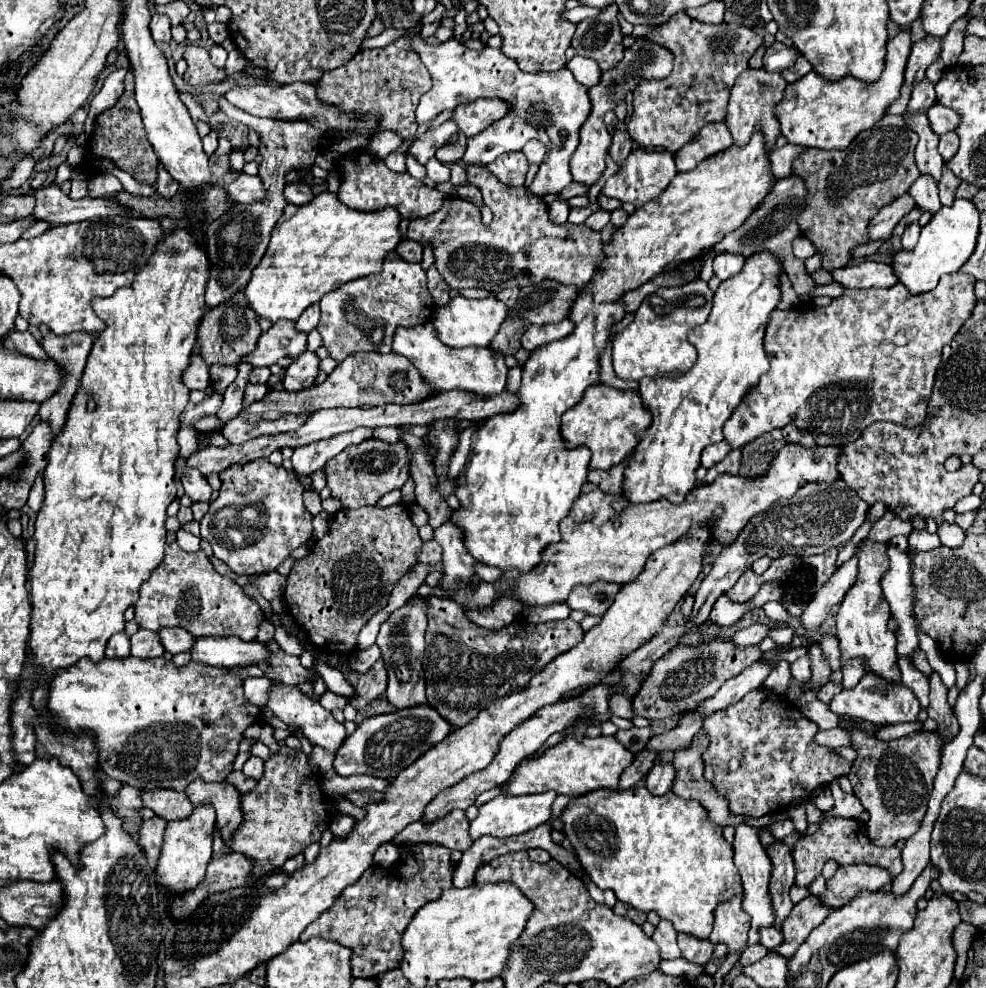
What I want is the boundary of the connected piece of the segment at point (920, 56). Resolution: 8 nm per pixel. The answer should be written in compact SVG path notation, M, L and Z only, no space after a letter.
M927 36L921 42L915 42L911 46L911 54L907 58L907 68L905 68L905 82L901 86L901 96L885 110L885 114L905 114L909 98L911 98L911 88L925 78L927 66L941 54L941 38L931 38Z

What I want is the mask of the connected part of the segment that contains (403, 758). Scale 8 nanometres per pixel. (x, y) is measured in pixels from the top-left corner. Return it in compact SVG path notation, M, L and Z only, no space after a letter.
M421 706L421 708L405 708L405 712L393 712L383 716L365 718L357 730L345 738L337 756L333 760L333 770L339 776L355 776L355 774L369 774L377 778L393 778L397 772L411 762L415 762L421 754L433 748L451 732L451 724L447 724L435 708Z

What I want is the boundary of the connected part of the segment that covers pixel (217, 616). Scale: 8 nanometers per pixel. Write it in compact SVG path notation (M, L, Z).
M177 542L165 546L163 564L141 586L139 600L135 602L133 608L135 608L135 622L139 624L139 628L157 632L159 628L165 628L165 626L179 626L191 632L193 636L239 636L241 640L255 640L257 628L265 618L259 604L253 598L245 596L241 586L237 586L233 580L215 572L215 568L211 566L203 550L199 550L197 554L189 554L189 552L183 552L177 546Z

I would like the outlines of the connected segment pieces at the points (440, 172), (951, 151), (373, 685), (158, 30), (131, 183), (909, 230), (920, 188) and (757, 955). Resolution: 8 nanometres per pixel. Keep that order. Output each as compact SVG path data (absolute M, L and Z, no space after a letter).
M431 158L425 166L427 166L427 176L429 176L435 184L449 180L449 168L447 168L445 164L441 164L437 158Z
M947 132L941 136L939 140L939 154L943 156L943 160L951 160L955 154L957 154L957 148L959 148L959 136L955 132Z
M379 658L379 660L371 666L369 672L357 674L357 672L351 672L351 670L349 670L349 672L345 674L345 678L347 678L349 684L355 686L355 690L357 690L357 696L351 698L351 706L357 708L357 710L365 708L365 704L369 704L371 700L379 698L379 696L385 692L385 688L387 688L387 670L385 670L385 666L383 666L383 658Z
M153 12L151 22L149 22L149 30L155 42L171 42L171 22L165 14L157 14Z
M123 171L123 182L121 182L123 189L131 193L132 195L141 195L145 197L153 196L156 193L156 189L146 184L137 182L131 174Z
M911 222L907 228L905 228L905 232L903 232L903 248L905 250L911 250L915 244L917 244L917 240L919 240L919 230L921 230L921 226L919 226L919 222Z
M921 174L913 186L909 188L909 194L913 196L913 200L917 202L919 208L927 210L927 212L937 212L937 206L941 206L939 196L937 196L937 182L933 180L933 176Z
M755 944L755 946L747 946L745 950L743 950L743 954L741 954L741 964L743 966L747 966L747 964L755 964L755 962L759 962L763 956L767 954L767 948L765 946L761 946L761 944Z

